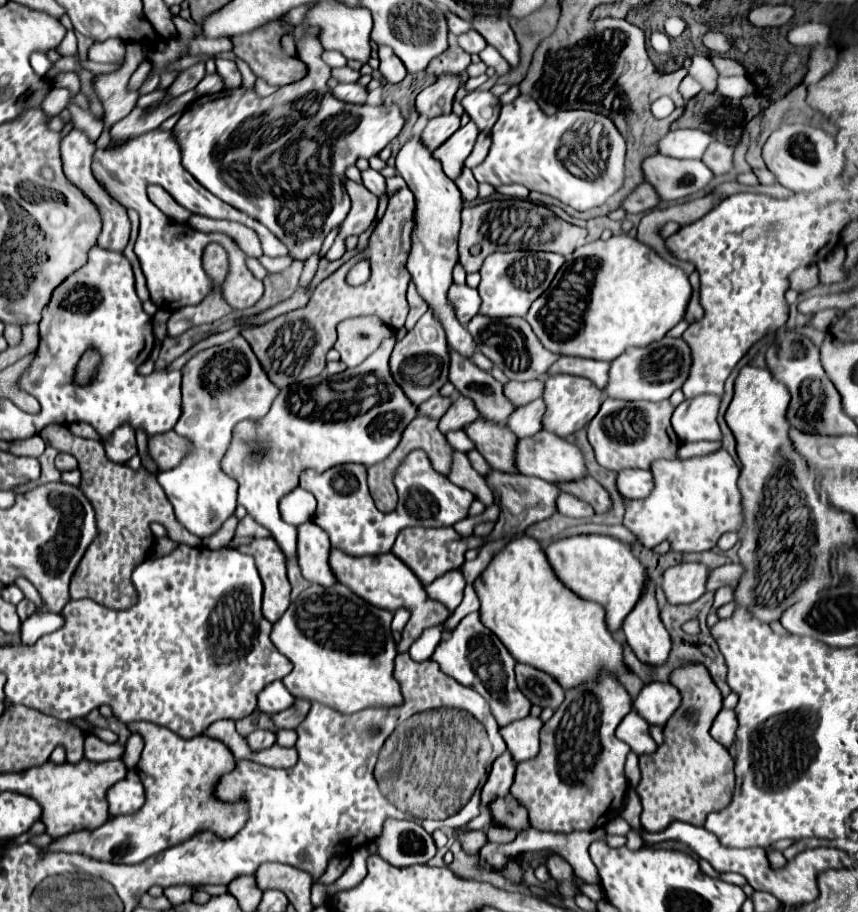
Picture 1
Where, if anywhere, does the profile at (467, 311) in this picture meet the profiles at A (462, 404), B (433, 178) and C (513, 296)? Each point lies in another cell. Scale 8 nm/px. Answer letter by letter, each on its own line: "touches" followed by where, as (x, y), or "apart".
A: apart
B: touches (454, 306)
C: touches (480, 299)

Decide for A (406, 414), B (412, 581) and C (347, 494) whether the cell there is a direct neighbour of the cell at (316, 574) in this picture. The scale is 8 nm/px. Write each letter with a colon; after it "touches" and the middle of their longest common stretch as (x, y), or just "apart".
A: touches (297, 542)
B: touches (330, 566)
C: touches (324, 531)

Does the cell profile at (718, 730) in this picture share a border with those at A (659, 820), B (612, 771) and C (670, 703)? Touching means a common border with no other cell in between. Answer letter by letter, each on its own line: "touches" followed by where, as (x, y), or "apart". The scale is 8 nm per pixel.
A: touches (712, 735)
B: apart
C: apart

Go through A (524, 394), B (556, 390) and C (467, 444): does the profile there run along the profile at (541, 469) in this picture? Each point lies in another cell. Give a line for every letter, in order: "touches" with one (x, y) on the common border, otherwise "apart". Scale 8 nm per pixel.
A: apart
B: touches (554, 433)
C: apart

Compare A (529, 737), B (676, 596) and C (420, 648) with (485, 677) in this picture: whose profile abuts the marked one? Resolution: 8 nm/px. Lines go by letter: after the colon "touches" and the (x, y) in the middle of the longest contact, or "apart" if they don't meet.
A: touches (515, 721)
B: apart
C: touches (438, 644)

